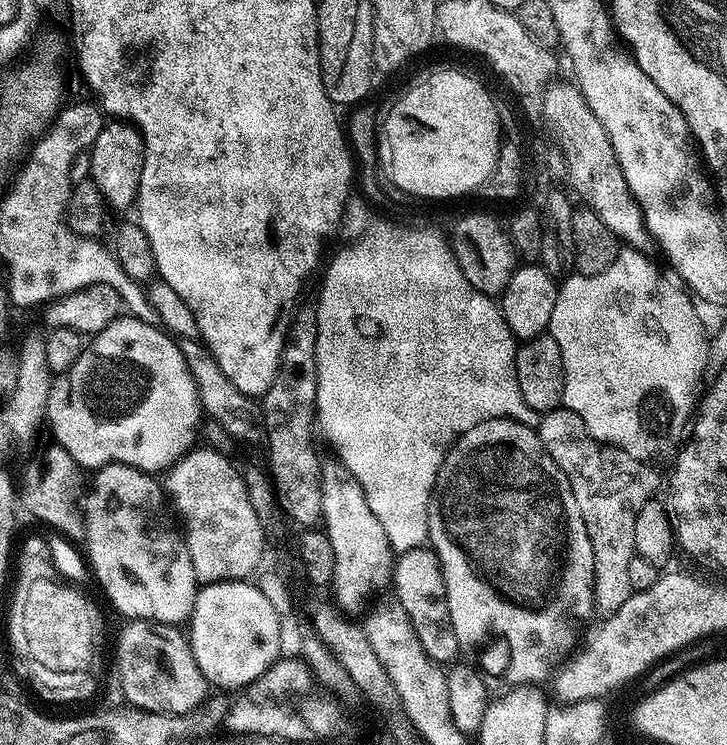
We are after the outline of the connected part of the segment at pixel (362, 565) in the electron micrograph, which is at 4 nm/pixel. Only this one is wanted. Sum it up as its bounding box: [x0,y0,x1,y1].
[322,462,394,613]

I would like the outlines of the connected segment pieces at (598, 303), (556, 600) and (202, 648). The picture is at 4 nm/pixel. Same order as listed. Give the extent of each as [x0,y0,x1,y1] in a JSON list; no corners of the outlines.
[[547,247,710,462],[428,418,594,686],[190,580,282,690]]

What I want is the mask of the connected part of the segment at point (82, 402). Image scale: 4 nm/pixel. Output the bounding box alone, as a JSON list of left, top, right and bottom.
[46,314,202,474]

